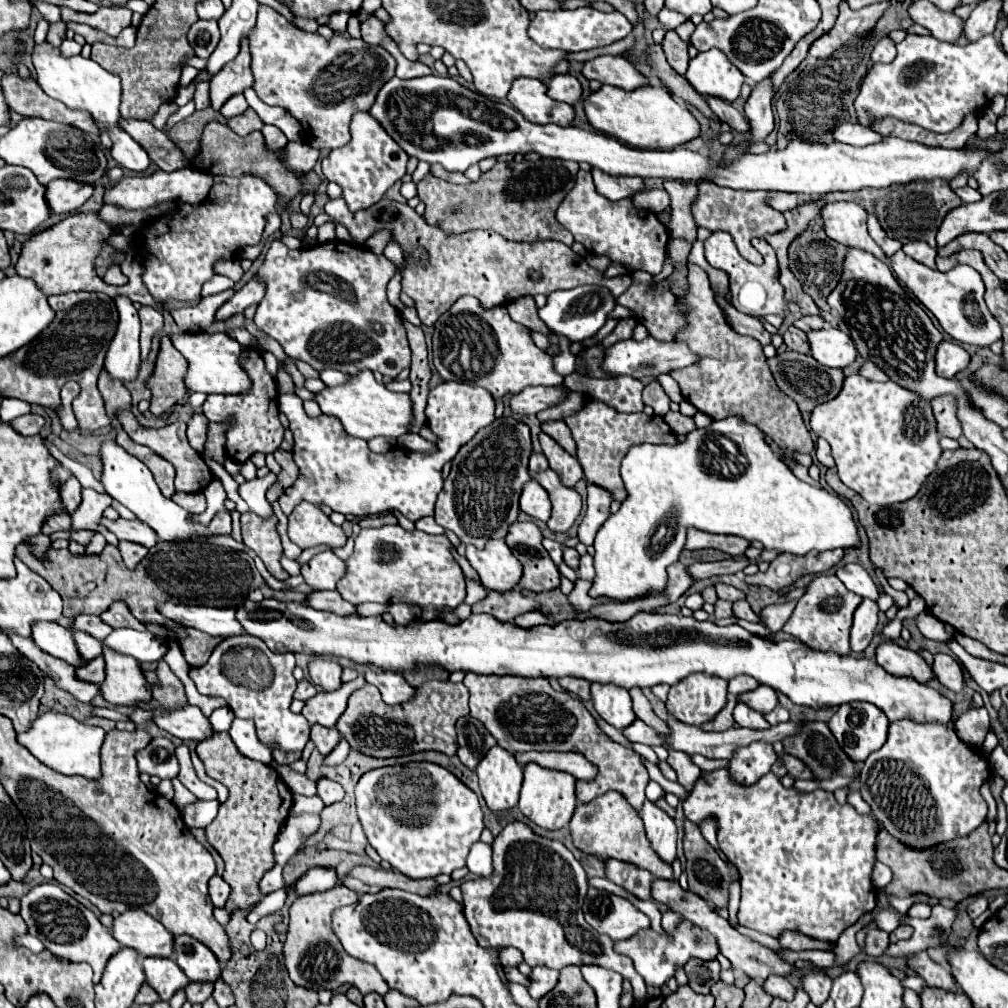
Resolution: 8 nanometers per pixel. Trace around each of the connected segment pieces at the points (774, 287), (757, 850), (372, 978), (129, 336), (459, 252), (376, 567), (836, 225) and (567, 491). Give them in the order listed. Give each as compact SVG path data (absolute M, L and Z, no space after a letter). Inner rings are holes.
M712 232L710 238L704 242L704 252L706 252L706 260L710 262L710 266L714 266L718 270L726 270L728 276L730 276L732 306L738 312L752 314L752 316L760 316L760 318L764 318L768 314L776 314L776 316L786 318L790 314L790 308L788 308L788 302L784 298L784 286L778 280L778 272L780 270L778 270L776 252L762 238L756 238L756 250L764 256L764 264L762 266L754 266L748 260L744 260L738 254L738 250L736 250L736 246L732 242L732 236L726 234L726 232ZM752 288L754 288L754 292L748 292Z
M728 770L702 774L684 800L684 814L698 824L712 816L718 822L720 850L738 866L742 882L742 900L738 910L740 926L778 938L782 930L796 930L816 940L838 940L862 912L876 908L876 888L872 884L872 866L876 862L874 844L878 822L872 816L858 814L850 804L838 804L832 792L796 792L782 788L778 776L768 772L756 784L744 786L732 780Z
M338 884L328 892L300 896L290 906L288 938L284 942L284 964L286 964L286 970L294 984L310 988L310 990L320 990L320 988L336 990L342 984L352 984L362 994L378 992L380 996L384 996L388 992L388 986L382 980L382 976L376 972L376 968L372 964L366 964L362 960L348 956L346 950L342 948L340 940L332 932L330 914L340 906L354 904L356 900L358 900L358 894L354 890L346 888L344 884Z
M124 296L116 298L120 322L106 354L106 372L112 380L132 382L140 370L140 320L138 310Z
M334 198L328 200L326 214L344 224L352 240L356 240L358 244L364 244L376 230L390 228L394 232L394 240L404 250L426 246L426 250L430 252L430 264L408 264L408 268L402 272L402 292L416 302L418 316L426 326L434 326L434 322L460 296L466 294L476 296L484 308L492 308L496 304L510 304L518 296L548 296L556 290L568 290L580 284L602 284L610 288L610 292L617 299L632 284L632 278L628 274L604 278L600 272L590 268L582 256L574 254L572 248L562 242L508 242L490 230L470 230L464 234L446 236L438 228L428 226L424 218L418 216L416 210L408 204L392 202L386 198L358 212L352 212L342 198Z
M396 524L374 530L362 530L354 540L354 554L346 560L348 572L336 588L340 596L350 604L412 602L422 608L420 620L434 620L438 618L444 606L456 608L464 602L464 572L452 554L454 544L444 534L432 536L422 530L408 532Z
M854 202L826 204L826 208L822 208L822 222L824 222L826 234L832 240L848 248L870 252L872 256L888 262L886 254L880 250L880 246L870 238L866 230L866 210L862 206Z
M546 470L534 476L534 480L546 488L552 500L552 518L548 520L548 528L554 532L568 532L582 512L580 494L574 488L564 486L554 470Z

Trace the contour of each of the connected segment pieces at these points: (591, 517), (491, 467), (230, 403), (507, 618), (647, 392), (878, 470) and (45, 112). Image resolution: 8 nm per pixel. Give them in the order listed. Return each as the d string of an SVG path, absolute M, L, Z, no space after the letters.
M588 484L588 498L586 498L586 516L578 528L578 538L582 544L592 546L594 538L600 530L600 526L606 522L610 516L610 502L612 494L596 484Z
M502 416L480 428L452 460L452 470L436 500L436 522L442 528L452 530L464 544L476 548L482 548L490 538L504 538L518 518L518 500L524 484L530 480L530 454L530 430L522 420Z
M250 350L248 354L250 358L246 358L242 362L242 366L246 368L246 372L250 372L250 378L254 380L254 386L248 394L242 394L242 396L222 396L222 394L212 394L206 398L202 410L204 410L204 416L210 420L210 422L220 422L228 416L236 416L236 422L234 426L228 430L226 434L226 454L238 462L244 462L248 460L254 452L274 452L282 440L284 440L284 428L278 420L278 390L276 390L276 382L274 378L266 372L264 368L264 360L260 356L260 352L256 350Z
M514 588L514 590L508 590L508 592L488 590L486 598L472 606L472 612L476 612L476 614L486 612L486 614L492 614L494 618L498 618L500 622L514 622L514 618L518 614L534 610L534 608L540 608L540 604L522 596Z
M652 380L652 382L646 384L646 388L644 388L644 404L652 406L656 416L664 416L670 410L668 408L670 398L666 396L666 392L662 390L662 386L656 380Z
M860 374L844 378L842 392L812 410L810 428L832 446L840 480L870 504L880 506L912 498L942 454L930 404L890 380L880 384Z
M4 76L2 90L10 110L22 116L38 116L44 120L76 126L88 134L100 134L98 126L94 124L94 120L90 120L90 116L86 116L86 112L74 112L62 102L46 96L34 80L24 82L20 76Z

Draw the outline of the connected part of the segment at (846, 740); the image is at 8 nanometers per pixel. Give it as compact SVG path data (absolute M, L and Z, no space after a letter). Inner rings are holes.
M848 702L838 708L828 726L842 750L856 762L866 760L886 742L890 720L870 702Z

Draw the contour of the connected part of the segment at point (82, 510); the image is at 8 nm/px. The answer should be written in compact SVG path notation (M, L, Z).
M84 488L82 490L82 504L80 508L72 514L72 526L74 528L90 528L96 530L100 534L104 534L104 538L110 544L118 544L118 538L114 534L110 534L106 528L98 526L98 520L102 518L102 512L112 504L110 494L106 492L96 492L92 488Z

